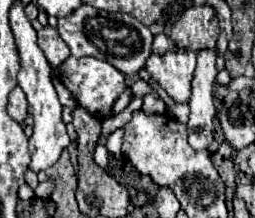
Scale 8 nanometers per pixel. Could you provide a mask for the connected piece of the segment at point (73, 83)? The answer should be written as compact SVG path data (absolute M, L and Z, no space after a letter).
M69 57L65 63L59 65L57 71L61 75L63 85L73 93L75 101L81 107L85 107L91 115L95 115L99 119L109 117L113 103L125 91L125 79L123 79L123 75L113 65L109 65L109 63L101 61L101 59L93 59L93 57L81 57L81 59Z

